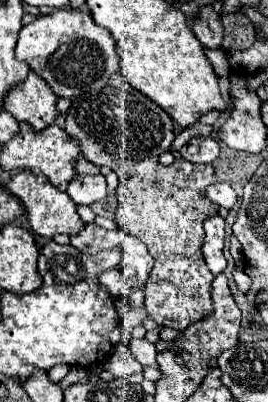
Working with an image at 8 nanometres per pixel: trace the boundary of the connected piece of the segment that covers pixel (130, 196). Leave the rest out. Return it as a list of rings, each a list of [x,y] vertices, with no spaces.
[[[129,85],[119,89],[105,87],[103,91],[75,97],[65,117],[65,131],[79,141],[83,157],[91,161],[93,165],[109,167],[111,171],[119,175],[121,183],[117,188],[118,207],[115,212],[115,221],[119,228],[139,237],[147,245],[151,257],[155,259],[155,265],[147,281],[143,283],[145,309],[149,319],[153,319],[161,327],[173,327],[183,331],[193,321],[207,317],[213,309],[211,283],[215,275],[205,265],[201,245],[205,237],[203,221],[211,213],[217,213],[219,205],[215,205],[203,195],[203,189],[217,181],[211,165],[197,165],[185,159],[179,159],[179,163],[169,167],[159,165],[161,141],[163,141],[161,133],[175,133],[173,129],[175,129],[175,123],[171,121],[171,117],[159,105],[155,105],[155,101],[151,101],[149,97],[145,97],[143,93],[139,93],[137,89]]]

